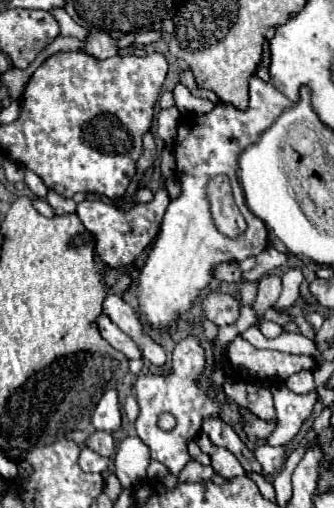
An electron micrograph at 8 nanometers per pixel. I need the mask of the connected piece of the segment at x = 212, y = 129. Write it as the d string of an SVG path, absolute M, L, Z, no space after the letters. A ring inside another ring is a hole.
M253 76L251 82L249 82L249 108L245 112L233 108L231 104L227 106L215 106L213 112L209 114L203 114L203 116L189 116L185 118L179 128L177 128L177 140L175 140L175 162L177 162L177 178L181 182L181 194L179 198L171 200L165 216L163 216L163 222L161 222L161 230L159 230L159 236L157 236L157 242L147 258L147 262L143 264L141 272L139 272L139 310L141 310L141 316L145 320L147 326L151 326L153 330L163 330L167 326L173 326L179 316L183 312L187 312L195 298L199 296L199 292L203 288L207 288L207 284L211 282L213 274L213 266L221 264L221 262L241 262L249 256L257 256L261 250L265 250L267 246L267 228L263 224L263 220L259 220L245 204L245 196L243 196L243 190L237 182L237 156L249 146L253 144L277 118L283 110L291 108L293 102L289 102L289 98L285 98L271 82L263 82L259 76ZM217 174L225 174L229 176L231 180L231 186L233 186L233 196L235 196L235 202L237 206L241 208L241 214L245 216L247 220L247 230L237 236L237 238L229 238L225 234L221 234L213 220L211 220L211 210L209 210L209 200L207 200L207 184L213 176Z

